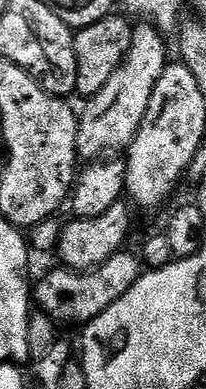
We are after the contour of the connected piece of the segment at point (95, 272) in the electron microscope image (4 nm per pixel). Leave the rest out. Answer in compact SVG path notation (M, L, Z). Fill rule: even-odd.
M130 250L118 251L109 261L101 266L94 267L91 271L72 271L70 269L58 269L51 271L39 284L33 287L33 303L42 314L49 316L56 325L62 323L79 323L86 325L92 323L109 305L121 301L129 289L144 274L145 267L138 254L130 255Z

